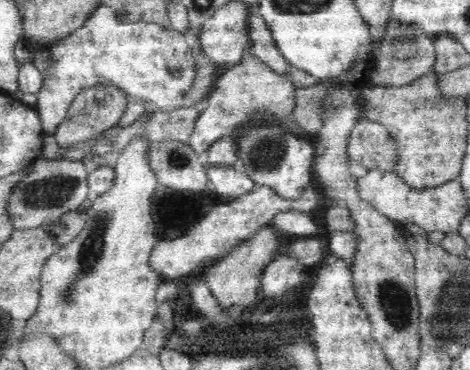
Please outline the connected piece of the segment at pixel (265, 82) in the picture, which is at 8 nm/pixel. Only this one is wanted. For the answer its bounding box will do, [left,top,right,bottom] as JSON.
[189,57,295,152]

